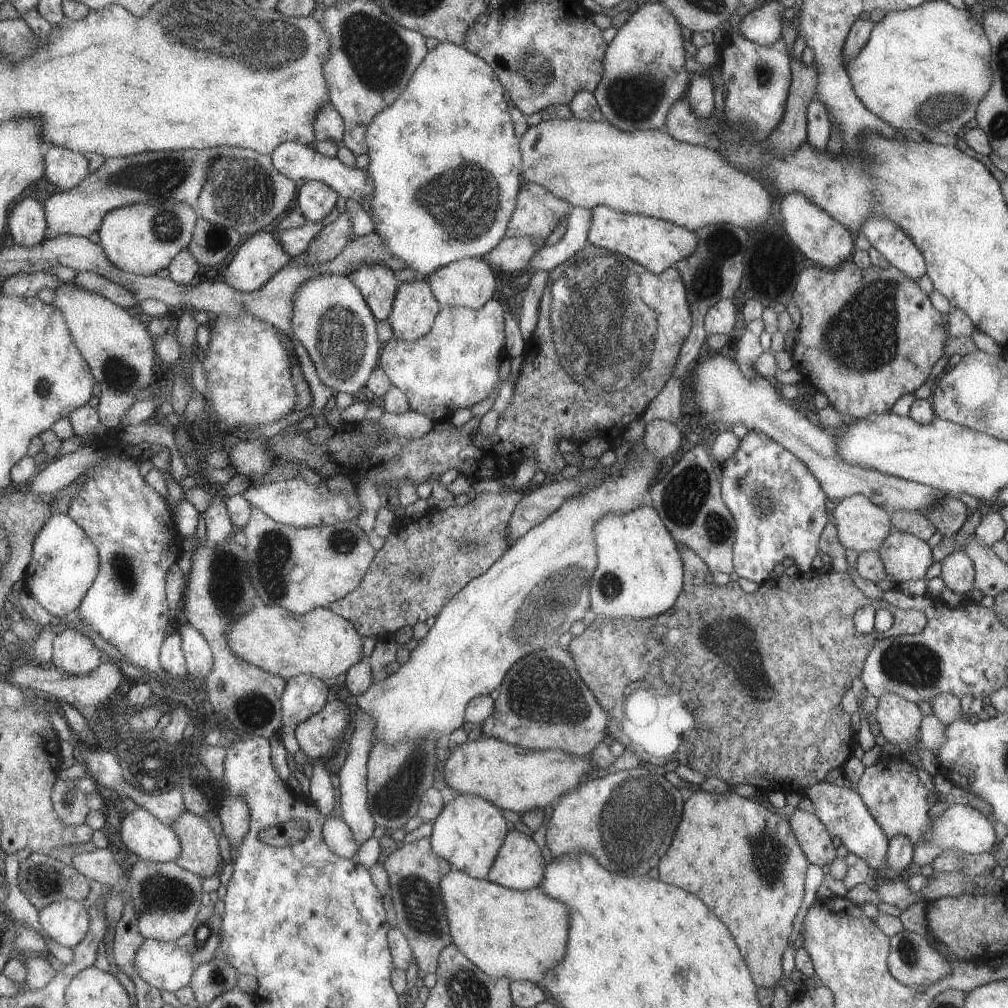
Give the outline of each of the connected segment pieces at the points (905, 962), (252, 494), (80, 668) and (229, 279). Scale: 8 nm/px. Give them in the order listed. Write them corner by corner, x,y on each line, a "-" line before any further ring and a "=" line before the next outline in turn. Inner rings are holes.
902,929
890,940
888,969
901,984
927,988
952,971
951,964
919,934
=
299,476
292,479
265,483
262,485
249,486
242,493
242,497
251,507
257,507
267,516
272,517
278,523
301,528
306,526
331,526
341,521
349,522
351,519
356,520
360,514
360,500
354,492
351,495
332,494
325,487
327,478
321,477
320,482
316,485
310,485
=
79,626
66,627
54,640
52,661
61,672
91,675
105,659
103,652
91,640
91,634
=
257,231
238,246
224,269
224,281
232,289
248,293
261,288
285,264
286,252
277,236

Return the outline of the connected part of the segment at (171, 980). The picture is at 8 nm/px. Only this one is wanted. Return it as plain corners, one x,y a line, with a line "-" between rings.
146,939
136,952
136,967
138,973
159,990
177,992
183,986
189,986
196,973
196,964
188,948
183,948
177,941
163,942
157,939

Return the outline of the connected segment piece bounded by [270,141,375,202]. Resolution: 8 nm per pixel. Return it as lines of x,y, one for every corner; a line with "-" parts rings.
291,141
281,143
270,156
277,172
291,180
314,180
324,182
329,185
339,197
351,198
351,200
367,200
372,197
375,185
365,169
355,166
349,168
339,162
337,157
326,157
318,153
311,145
300,145

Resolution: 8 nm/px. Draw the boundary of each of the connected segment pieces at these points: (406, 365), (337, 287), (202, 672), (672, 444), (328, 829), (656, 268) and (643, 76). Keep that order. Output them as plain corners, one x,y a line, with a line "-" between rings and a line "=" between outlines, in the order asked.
489,301
477,310
465,307
442,306
427,335
414,341
402,341
391,337
384,342
381,349
381,370
385,372
390,384
405,393
408,409
417,411
432,422
449,420
457,408
470,408
479,402
497,386
497,366
499,360
508,357
503,340
505,340
505,314
499,308
499,302
=
325,273
304,280
292,296
290,334
308,352
319,380
330,390
355,394
372,372
379,356
375,319
364,296
342,274
=
186,623
179,628
182,645
188,662
190,678
203,678
211,668
212,654
205,637
196,626
=
659,419
644,423
644,445
659,462
679,448
681,437
673,423
=
327,817
324,824
324,841
328,848
344,859
355,858
358,846
353,838
351,829
342,821
=
597,205
590,211
590,229
586,234
587,243
610,253
629,257
640,265
644,265
652,273
662,273
674,262
687,258
697,244
697,238
693,231
663,219
620,213
603,205
=
658,1
657,3
645,2
644,6
639,7
635,12
631,13
631,16
622,23
622,25
616,29
616,34
607,46
607,50
604,52
603,58
603,74
601,75
600,82
597,83
595,90
592,92
596,97
596,103
600,107
600,111
604,116
604,121
626,133
644,131
644,130
655,130
663,129
666,116
671,111
672,104
677,102
683,94
683,88
689,80
689,75
683,66
685,59
687,58
686,51
684,50
683,37
679,30
679,22
676,18

